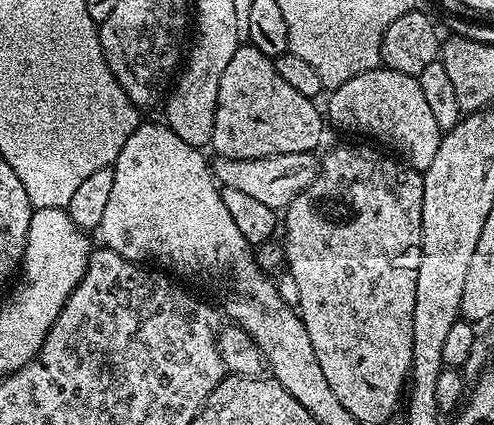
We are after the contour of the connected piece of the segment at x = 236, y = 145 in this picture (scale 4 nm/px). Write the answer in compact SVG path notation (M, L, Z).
M249 44L239 45L236 56L232 56L228 68L224 68L224 76L220 76L212 132L213 153L224 158L263 158L288 152L309 154L317 151L324 114L314 105L311 99L300 96L296 88L291 88L280 77L273 58L264 56Z

